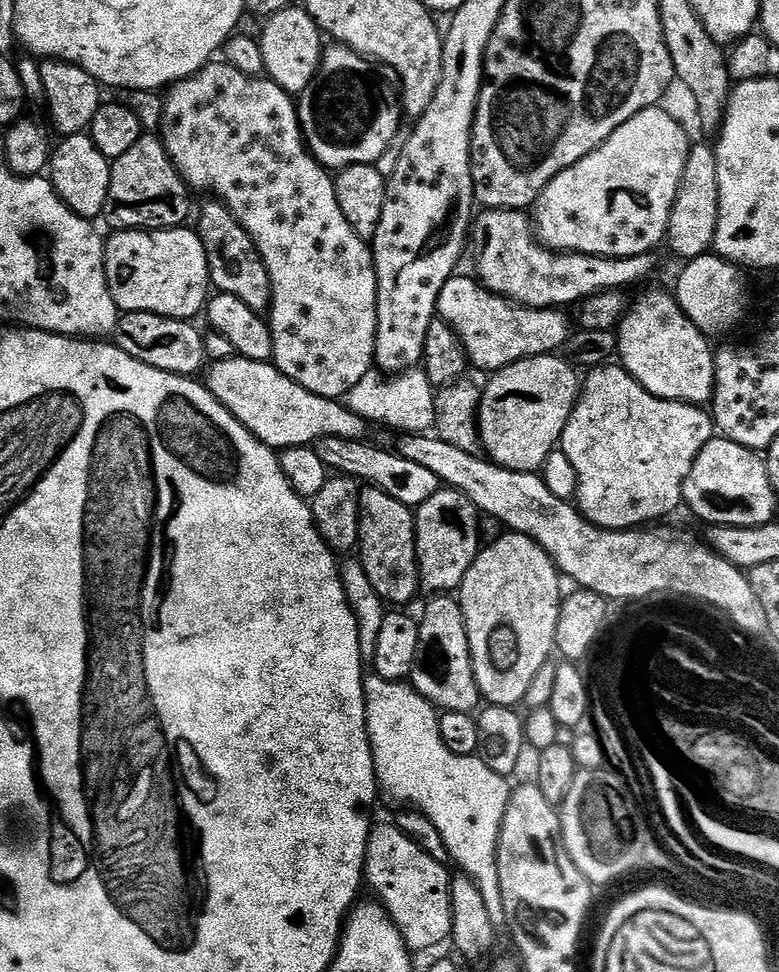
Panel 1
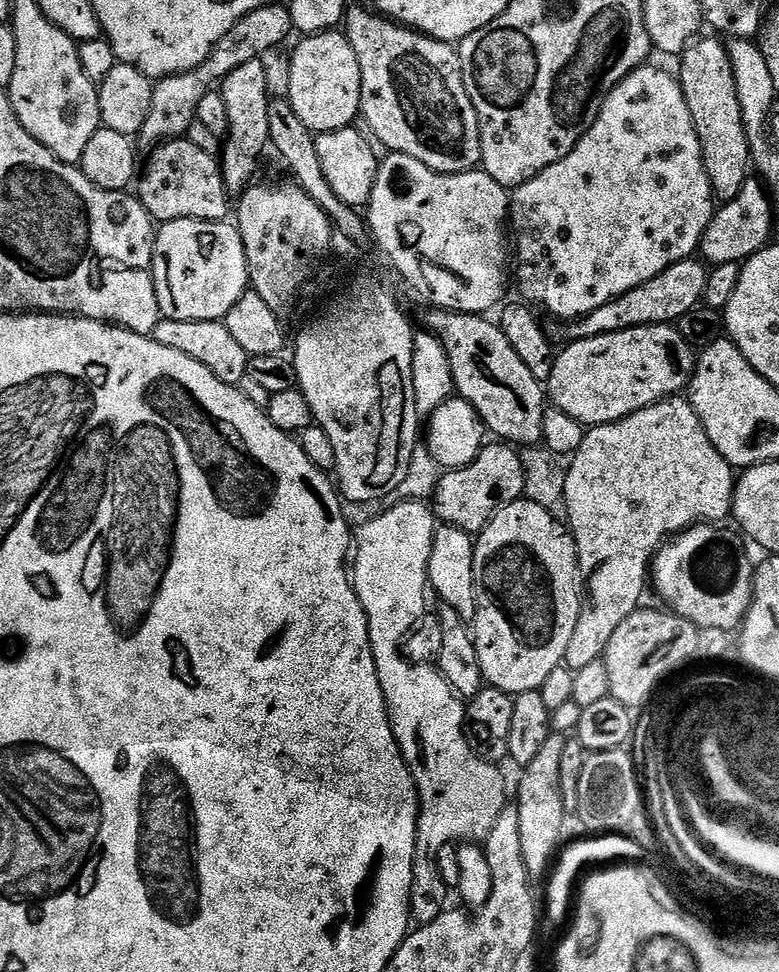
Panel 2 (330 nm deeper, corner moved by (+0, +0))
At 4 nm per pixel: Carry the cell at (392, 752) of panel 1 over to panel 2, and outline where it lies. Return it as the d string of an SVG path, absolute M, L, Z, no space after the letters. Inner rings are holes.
M408 500L403 504L385 507L373 520L368 520L354 532L354 555L350 560L352 587L362 602L362 610L368 619L370 646L374 654L374 666L378 670L378 682L388 711L388 721L394 730L394 738L400 747L402 758L416 783L420 799L420 817L416 827L415 864L411 886L412 919L417 925L429 924L445 909L444 898L436 894L438 879L437 854L440 848L457 842L483 842L488 839L498 814L502 814L506 803L504 776L494 764L479 760L472 753L464 737L464 709L461 697L430 664L411 664L405 658L402 645L408 631L416 625L418 618L426 614L424 588L429 587L428 559L432 544L436 540L438 521L427 503Z

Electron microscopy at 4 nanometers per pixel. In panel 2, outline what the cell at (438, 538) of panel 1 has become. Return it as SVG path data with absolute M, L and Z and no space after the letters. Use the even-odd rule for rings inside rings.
M507 442L485 443L474 462L441 475L434 495L434 515L441 525L478 534L499 508L524 496L525 475L521 453L513 445Z

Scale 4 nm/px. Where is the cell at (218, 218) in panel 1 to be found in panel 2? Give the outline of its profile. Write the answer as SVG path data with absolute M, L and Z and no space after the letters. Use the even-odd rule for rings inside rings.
M260 59L230 70L230 74L219 85L220 100L224 103L224 116L228 119L228 140L223 141L222 155L219 157L220 169L229 193L243 193L253 183L256 167L260 164L260 155L270 144L270 99L266 86L265 71Z

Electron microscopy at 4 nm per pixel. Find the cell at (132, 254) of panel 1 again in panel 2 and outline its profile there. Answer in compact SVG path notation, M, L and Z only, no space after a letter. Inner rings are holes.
M190 218L161 223L154 232L152 281L163 319L223 321L230 310L234 310L234 302L250 288L246 250L239 227L232 222Z

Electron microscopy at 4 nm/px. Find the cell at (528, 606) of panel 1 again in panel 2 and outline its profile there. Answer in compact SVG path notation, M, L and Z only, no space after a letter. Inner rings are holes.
M521 498L499 508L474 543L474 639L484 679L503 692L535 692L556 667L564 664L566 646L570 646L574 626L578 626L580 588L572 533L542 506Z

